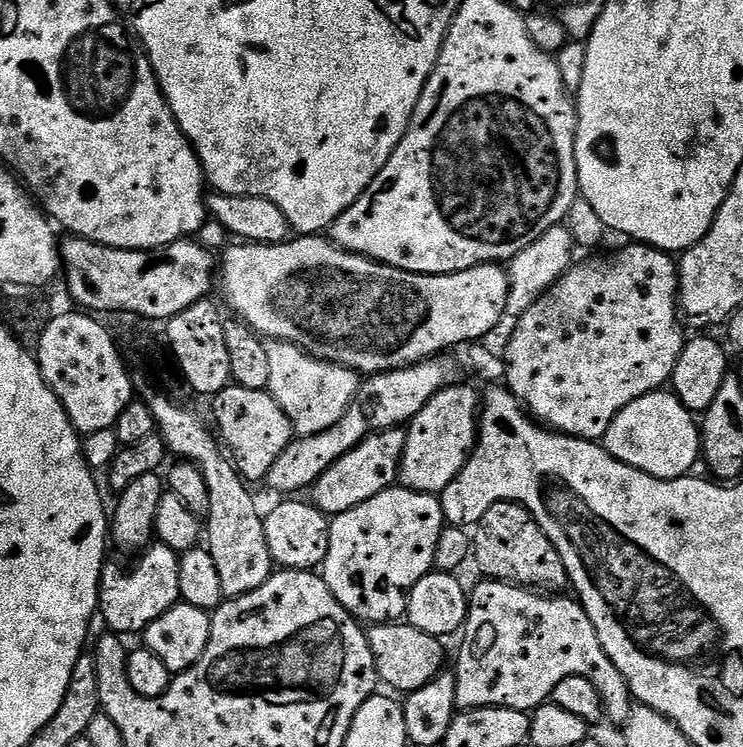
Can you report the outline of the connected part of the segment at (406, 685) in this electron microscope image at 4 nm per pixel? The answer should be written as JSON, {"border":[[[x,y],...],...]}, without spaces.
{"border":[[[407,622],[374,624],[367,629],[368,645],[376,659],[376,675],[402,694],[422,690],[436,676],[441,675],[444,648],[441,637],[431,636]]]}

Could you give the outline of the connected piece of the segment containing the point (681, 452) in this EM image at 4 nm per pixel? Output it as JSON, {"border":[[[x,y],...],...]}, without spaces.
{"border":[[[668,390],[651,392],[626,406],[610,422],[602,447],[611,456],[659,480],[689,475],[701,459],[701,425],[686,405]]]}

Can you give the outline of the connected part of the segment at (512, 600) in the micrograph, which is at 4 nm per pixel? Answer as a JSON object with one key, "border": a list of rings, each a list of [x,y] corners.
{"border":[[[481,579],[481,584],[476,589],[471,589],[470,603],[468,605],[468,623],[463,629],[464,645],[460,648],[460,657],[456,660],[456,670],[454,677],[456,679],[456,708],[467,710],[469,708],[513,708],[519,712],[531,713],[540,707],[541,704],[549,703],[553,690],[558,686],[558,682],[562,682],[571,676],[581,676],[590,681],[598,691],[600,697],[604,699],[604,709],[607,719],[613,720],[616,726],[622,726],[630,718],[634,707],[634,697],[632,689],[629,688],[626,678],[618,670],[618,666],[614,666],[614,662],[610,662],[610,658],[606,654],[606,650],[602,646],[602,642],[598,638],[598,630],[594,630],[594,622],[590,622],[590,618],[586,614],[586,610],[581,606],[579,599],[573,598],[568,594],[541,594],[539,591],[525,588],[519,584],[510,584],[502,580]]]}

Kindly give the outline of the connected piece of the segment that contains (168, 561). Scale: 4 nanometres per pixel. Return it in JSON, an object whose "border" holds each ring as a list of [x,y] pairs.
{"border":[[[153,542],[139,553],[140,556],[129,568],[123,568],[120,564],[105,563],[104,573],[100,579],[100,606],[98,609],[99,619],[104,619],[104,624],[109,633],[136,632],[143,634],[150,626],[150,622],[158,622],[166,610],[181,603],[178,574],[180,573],[181,553],[175,552],[170,546]]]}

